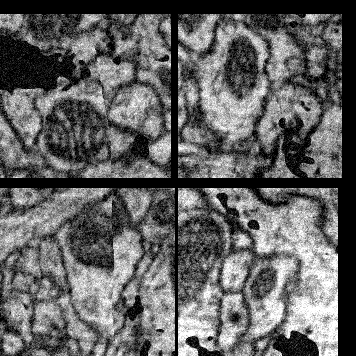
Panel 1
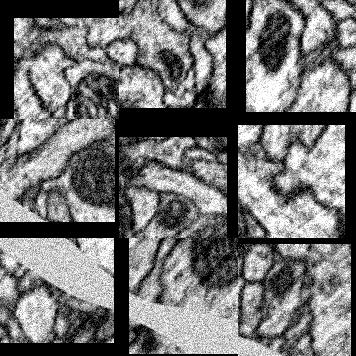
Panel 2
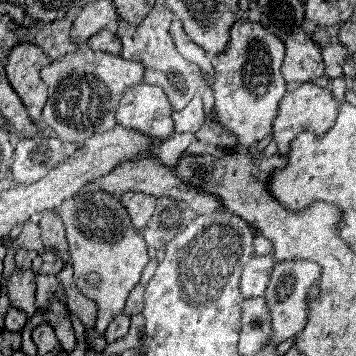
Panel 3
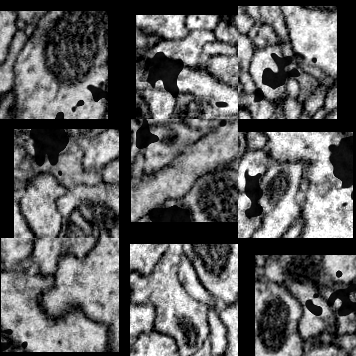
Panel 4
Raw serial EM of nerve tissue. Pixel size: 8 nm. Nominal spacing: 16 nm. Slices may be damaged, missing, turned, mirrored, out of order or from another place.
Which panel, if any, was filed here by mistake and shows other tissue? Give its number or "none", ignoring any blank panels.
none

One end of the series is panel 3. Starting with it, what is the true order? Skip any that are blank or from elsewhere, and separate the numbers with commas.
3, 1, 4, 2

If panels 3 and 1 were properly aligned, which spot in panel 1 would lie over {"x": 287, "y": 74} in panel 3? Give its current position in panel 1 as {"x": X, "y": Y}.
{"x": 271, "y": 72}

